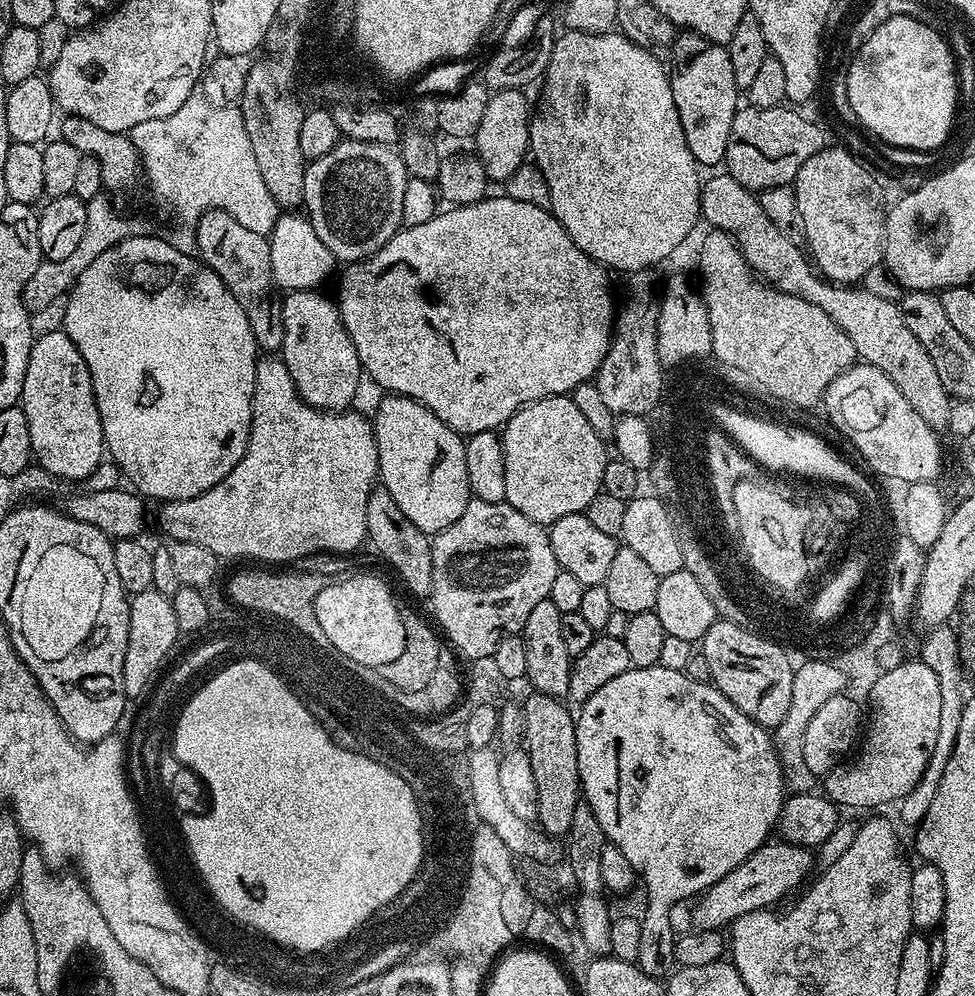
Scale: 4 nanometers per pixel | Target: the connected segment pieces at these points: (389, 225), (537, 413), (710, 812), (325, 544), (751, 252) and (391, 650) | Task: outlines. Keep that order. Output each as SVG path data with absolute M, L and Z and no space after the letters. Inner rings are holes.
M341 139L339 144L334 146L334 150L330 150L330 154L322 154L322 158L311 161L304 170L304 202L303 207L306 210L306 216L317 236L330 249L337 261L355 262L357 260L367 260L373 256L382 246L386 246L386 242L390 242L390 238L395 236L402 228L402 197L406 194L406 182L409 179L408 171L404 165L404 159L401 158L399 151L395 147L386 144L375 144L374 142L362 142L361 140Z
M571 395L566 396L547 396L541 400L535 400L533 404L521 406L513 416L508 419L508 423L503 425L502 439L504 441L504 461L506 462L506 502L514 510L518 510L518 514L526 514L526 518L530 518L534 522L550 526L558 518L566 518L566 514L574 514L575 512L584 512L588 504L602 491L602 474L604 467L608 465L609 453L604 453L606 444L601 441L597 434L594 434L593 427L582 415L582 410L578 410L578 406L574 406Z
M659 666L655 668L634 668L628 669L626 674L618 674L618 678L613 678L611 682L606 682L606 686L602 686L602 690L598 690L598 694L590 694L590 698L579 705L578 715L575 717L576 722L576 749L578 750L578 774L580 775L580 790L582 798L590 806L590 810L594 810L594 818L598 818L598 826L602 826L605 841L614 846L618 846L618 850L622 850L622 854L626 854L626 858L630 861L630 866L634 866L639 883L644 884L644 892L648 895L648 901L644 904L644 916L640 920L640 929L642 930L642 943L638 946L638 958L635 963L639 966L647 976L657 978L663 977L665 973L673 967L674 946L676 945L677 933L672 932L672 907L680 904L683 900L691 901L693 898L699 897L700 893L705 892L710 886L714 886L714 882L718 882L718 878L722 878L726 874L730 874L730 870L734 870L734 866L738 866L746 858L750 858L750 854L754 854L754 850L758 850L773 835L774 829L777 827L780 819L780 811L786 799L786 785L784 775L780 769L780 759L776 757L776 745L773 744L769 729L762 727L758 722L754 722L750 718L746 718L746 714L742 714L742 710L738 710L738 706L734 706L734 702L730 702L730 698L726 698L726 694L722 694L716 688L716 685L709 682L694 682L694 678L690 678L685 672L678 670L666 670Z
M264 354L256 361L256 377L254 378L254 398L252 399L252 421L248 445L234 470L222 478L210 490L198 494L194 498L185 500L169 500L161 503L160 528L169 536L169 541L198 542L198 546L206 546L217 558L224 556L245 556L248 560L269 560L269 565L284 566L287 560L298 562L304 556L317 554L333 554L332 552L352 552L360 543L365 543L366 530L366 502L369 494L377 485L380 463L378 462L378 446L376 445L376 430L371 419L368 420L360 412L345 410L342 412L326 412L319 408L311 408L298 394L294 386L294 378L290 378L290 370L286 370L283 359L276 354Z
M721 172L701 185L700 212L709 227L733 237L749 267L769 285L818 306L850 338L857 357L882 370L928 426L937 432L948 428L949 416L954 411L952 398L942 385L929 354L907 329L895 301L871 294L858 284L837 285L821 278L805 251L792 240L794 238L766 217L759 197L727 172Z
M348 576L345 580L333 579L317 594L311 607L315 622L318 626L322 626L322 631L330 638L330 642L334 642L334 646L338 646L338 650L342 650L342 654L354 658L354 662L362 662L362 666L370 666L377 670L386 662L394 662L394 658L402 654L402 646L406 646L406 630L402 626L400 609L401 605L396 604L387 582L379 580L376 576Z

